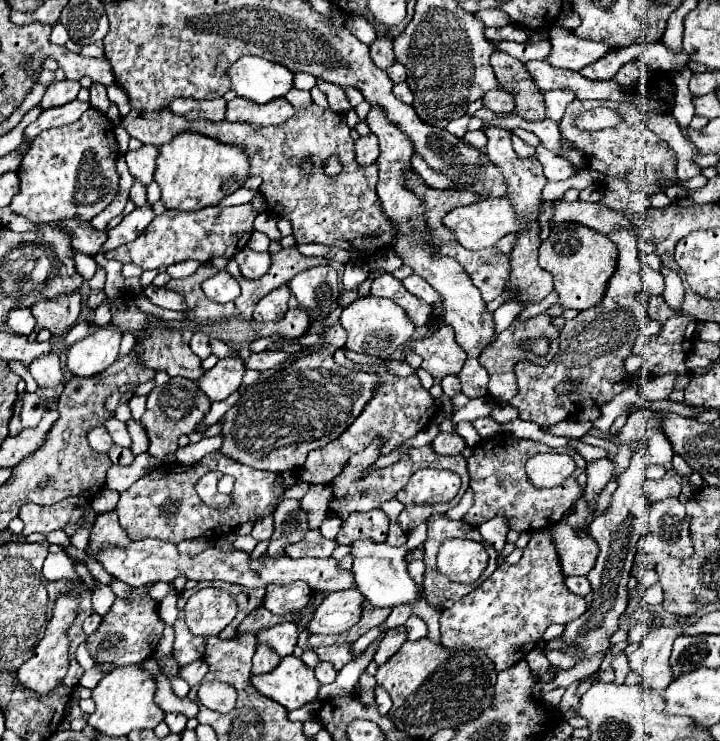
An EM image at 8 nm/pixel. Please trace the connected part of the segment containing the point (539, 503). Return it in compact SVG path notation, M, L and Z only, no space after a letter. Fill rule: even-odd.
M482 440L475 448L473 448L473 456L467 460L467 468L469 468L469 476L471 476L471 488L475 490L475 504L473 508L463 516L463 520L467 524L473 524L473 526L479 526L483 524L485 520L491 520L493 516L505 516L509 520L509 526L513 530L519 530L519 532L533 532L533 530L541 530L541 528L551 528L553 524L557 524L561 520L561 516L575 504L575 500L581 496L581 488L579 484L575 482L577 476L581 472L585 472L585 460L583 456L579 454L573 448L559 448L553 449L541 442L532 440L515 440L514 442L500 441L495 444L495 440ZM547 452L565 452L573 456L575 460L576 468L573 472L573 476L569 476L561 486L557 488L549 488L549 490L539 490L535 488L533 484L529 484L527 476L525 476L525 462L527 458L531 458L533 454L537 453L547 453Z

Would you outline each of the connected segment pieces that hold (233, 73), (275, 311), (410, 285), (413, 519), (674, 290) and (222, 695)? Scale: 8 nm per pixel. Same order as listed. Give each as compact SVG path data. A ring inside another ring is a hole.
M243 56L229 68L229 82L237 96L265 104L291 90L293 72L259 56Z
M281 286L271 290L267 296L263 296L253 312L253 318L259 322L269 322L269 320L279 320L279 316L283 316L283 312L287 312L287 302L289 302L289 288Z
M415 274L407 276L407 278L403 280L403 286L405 286L413 296L417 296L419 300L423 300L423 302L427 302L427 304L435 304L435 302L439 300L439 294L437 294L421 276L415 276Z
M405 506L405 510L397 518L397 524L405 532L411 532L421 522L425 522L433 512L447 512L447 510L449 510L449 506Z
M661 268L661 274L665 276L665 292L663 292L663 298L665 302L675 310L679 312L681 306L683 306L683 300L685 300L685 288L683 288L683 282L679 278L679 274L675 270L669 270L669 268Z
M217 680L203 682L198 689L198 700L211 710L226 714L235 708L237 690Z

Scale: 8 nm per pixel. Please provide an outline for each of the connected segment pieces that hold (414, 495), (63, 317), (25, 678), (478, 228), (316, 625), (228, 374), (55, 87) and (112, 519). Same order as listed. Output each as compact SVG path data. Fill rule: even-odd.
M419 470L399 492L403 504L435 504L433 500L451 502L459 492L459 474L451 470Z
M73 292L71 296L59 296L59 300L39 300L31 312L41 328L47 328L53 336L63 336L79 318L81 294Z
M61 596L55 604L55 612L53 612L53 618L47 626L47 632L43 636L43 640L39 642L39 646L35 648L33 656L23 662L23 666L17 670L17 680L21 686L25 688L31 688L39 694L49 694L55 686L59 686L67 674L67 668L69 668L69 658L67 658L67 650L69 650L69 640L67 640L67 628L71 626L71 620L75 618L75 610L77 610L77 604L75 600L67 598L67 596Z
M485 198L475 204L455 208L451 212L447 212L441 218L441 222L445 228L449 228L453 232L455 240L467 250L489 248L507 232L515 232L515 228L523 228L521 220L515 220L515 212L511 212L511 204L507 198Z
M341 590L325 596L313 614L309 630L313 634L341 634L353 628L363 614L363 594L359 590Z
M223 358L211 370L205 372L203 380L199 380L199 388L211 396L211 400L223 400L241 386L241 378L245 374L245 360L241 358Z
M63 80L63 82L51 84L41 100L41 106L51 108L51 106L63 106L67 102L73 102L77 98L79 90L81 90L81 84L73 82L73 80Z
M105 512L105 514L99 514L97 516L95 526L91 530L87 554L89 556L95 556L95 552L99 548L103 548L103 544L119 544L119 546L131 544L131 538L127 536L125 528L119 524L115 512ZM107 538L115 538L115 540L107 540Z

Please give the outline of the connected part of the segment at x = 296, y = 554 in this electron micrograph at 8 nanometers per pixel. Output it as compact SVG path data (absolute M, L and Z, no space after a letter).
M309 530L301 542L291 544L291 548L287 548L287 556L295 558L295 560L305 558L305 556L329 558L337 546L339 544L335 540L325 540L319 530Z

